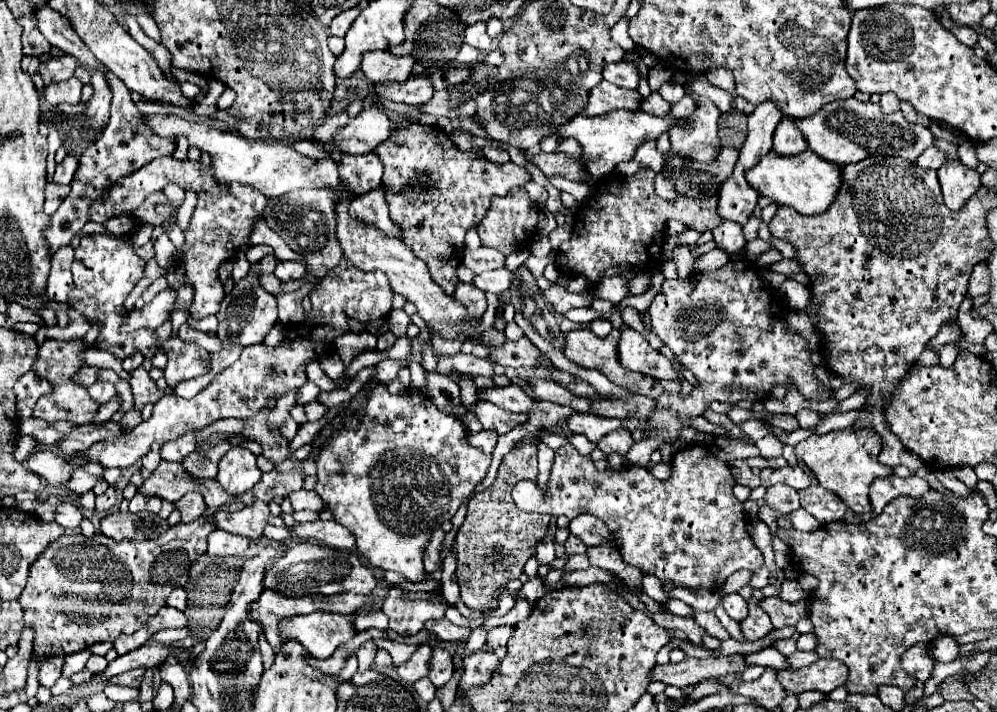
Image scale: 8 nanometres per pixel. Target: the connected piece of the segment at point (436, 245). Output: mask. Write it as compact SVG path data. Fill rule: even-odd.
M423 124L397 130L393 138L377 146L377 156L384 166L382 181L388 187L386 199L393 224L401 228L405 246L427 264L433 282L451 294L457 284L455 268L461 262L467 230L485 218L493 194L507 194L513 186L525 186L531 172L515 162L493 164L473 152L461 152L447 132L441 130L439 134L439 130Z

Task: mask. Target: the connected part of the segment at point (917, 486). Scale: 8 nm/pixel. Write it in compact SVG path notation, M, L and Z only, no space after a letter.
M889 476L889 478L877 478L871 488L869 488L869 500L871 500L871 512L877 516L883 512L883 508L899 496L911 496L919 498L929 490L929 484L921 480L919 476L911 478L899 478L899 476Z

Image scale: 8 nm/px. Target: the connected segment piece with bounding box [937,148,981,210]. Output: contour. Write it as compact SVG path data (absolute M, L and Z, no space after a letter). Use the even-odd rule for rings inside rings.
M957 148L947 154L947 160L937 170L937 174L943 190L943 200L951 210L959 210L965 200L971 198L981 186L979 172L961 164L961 160L957 158Z

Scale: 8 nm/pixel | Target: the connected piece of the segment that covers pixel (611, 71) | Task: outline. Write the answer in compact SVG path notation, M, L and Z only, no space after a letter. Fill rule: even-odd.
M627 60L611 62L603 70L603 80L613 82L613 84L617 84L621 88L635 90L637 84L639 84L639 72L637 72L637 68L635 68L633 62L627 62Z

